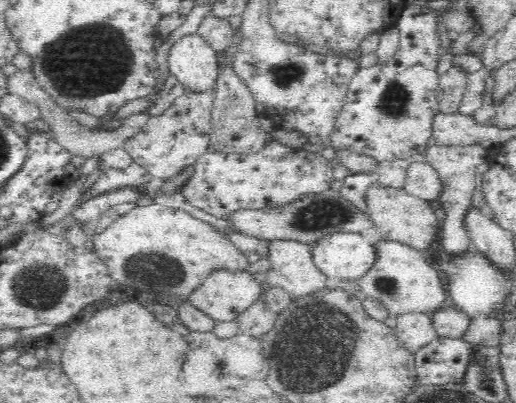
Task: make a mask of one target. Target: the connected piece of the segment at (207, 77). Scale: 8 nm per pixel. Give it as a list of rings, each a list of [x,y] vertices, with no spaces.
[[[197,32],[178,38],[166,54],[166,64],[173,82],[180,82],[184,89],[199,93],[209,92],[215,84],[217,73],[216,51]]]

